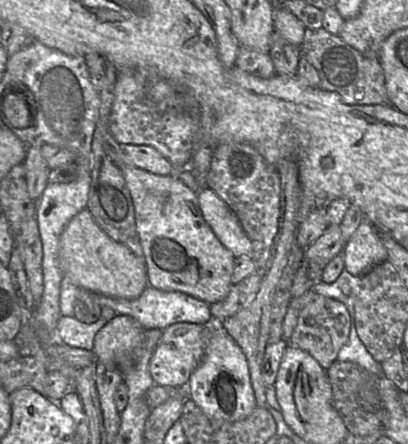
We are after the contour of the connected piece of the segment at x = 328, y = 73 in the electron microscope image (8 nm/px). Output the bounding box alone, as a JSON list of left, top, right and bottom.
[301,27,391,105]

